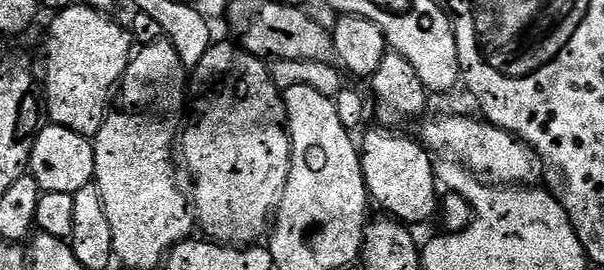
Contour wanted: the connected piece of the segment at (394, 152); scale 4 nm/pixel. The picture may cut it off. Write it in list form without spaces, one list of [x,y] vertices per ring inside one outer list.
[[[387,130],[369,131],[364,136],[363,142],[361,138],[361,168],[370,201],[374,205],[376,202],[383,209],[380,211],[386,212],[392,219],[415,228],[418,222],[427,222],[434,214],[436,217],[441,206],[441,194],[437,189],[436,163],[433,161],[432,155],[414,137],[411,138],[402,138],[399,134],[390,134]]]

